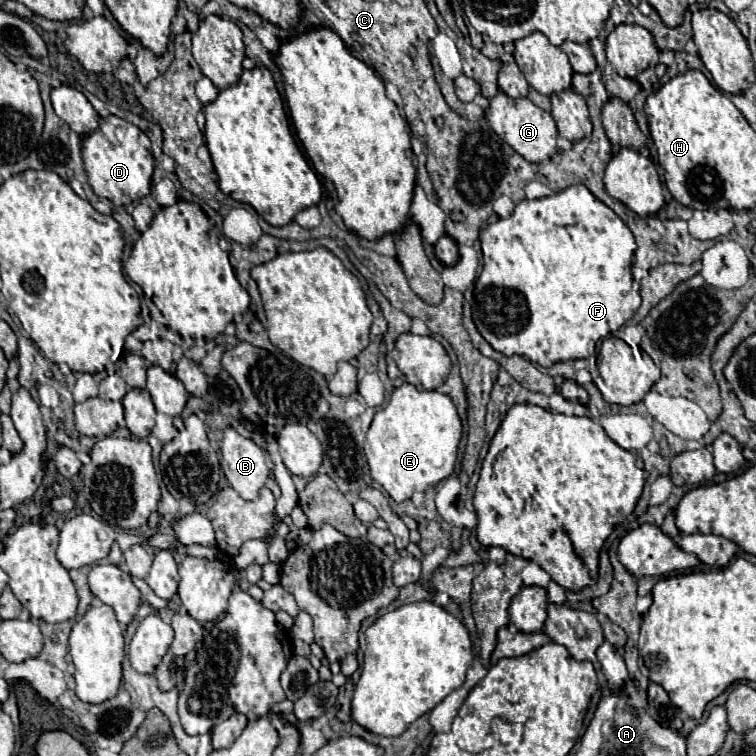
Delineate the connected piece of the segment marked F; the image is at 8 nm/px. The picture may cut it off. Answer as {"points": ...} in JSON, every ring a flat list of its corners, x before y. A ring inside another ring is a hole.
{"points":[[583,184,569,186,547,198,521,200,509,218,485,226,479,240,483,270,475,284,473,322,481,336,505,356,519,354,539,366,589,358,595,352,595,342,631,320,641,304,631,276,631,260,637,250,635,238,627,224]]}

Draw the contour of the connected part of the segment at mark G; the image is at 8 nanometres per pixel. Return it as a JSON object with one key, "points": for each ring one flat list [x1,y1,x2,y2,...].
{"points":[[499,92,489,108,487,108,487,120,495,134,503,138,517,154,521,154,527,162,543,162,549,160,557,152,557,126,549,112,537,108,529,98,511,98,505,92]]}

